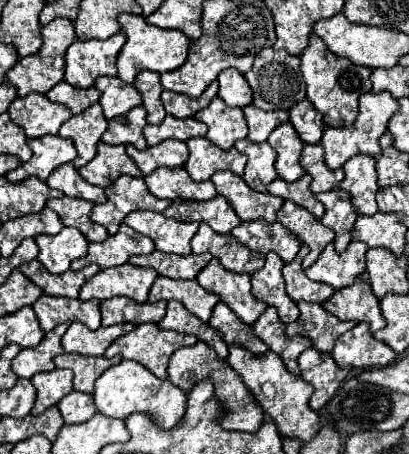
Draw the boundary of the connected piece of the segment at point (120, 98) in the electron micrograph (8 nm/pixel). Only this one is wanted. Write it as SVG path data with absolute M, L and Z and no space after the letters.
M99 77L95 87L101 91L99 105L103 107L105 119L115 119L141 105L141 95L133 85L123 83L119 77Z

